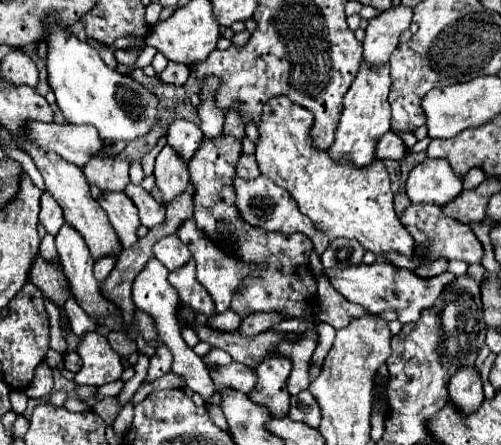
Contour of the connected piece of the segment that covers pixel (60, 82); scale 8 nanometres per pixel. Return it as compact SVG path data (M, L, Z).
M54 16L44 20L44 30L46 36L42 40L48 46L48 86L54 90L56 104L70 124L92 124L98 128L102 140L112 142L134 140L150 132L158 114L158 98L146 86L108 68L98 56L98 50L78 40L78 36Z

